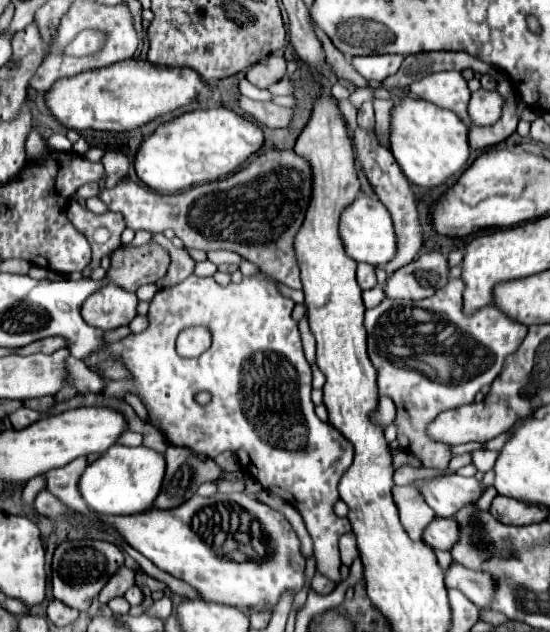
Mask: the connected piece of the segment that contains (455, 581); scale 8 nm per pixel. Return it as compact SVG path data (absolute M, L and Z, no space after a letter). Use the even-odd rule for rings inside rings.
M451 563L445 569L445 585L449 589L459 589L471 603L475 603L479 609L487 607L493 599L495 587L491 581L491 575L481 571L465 569L457 563Z

